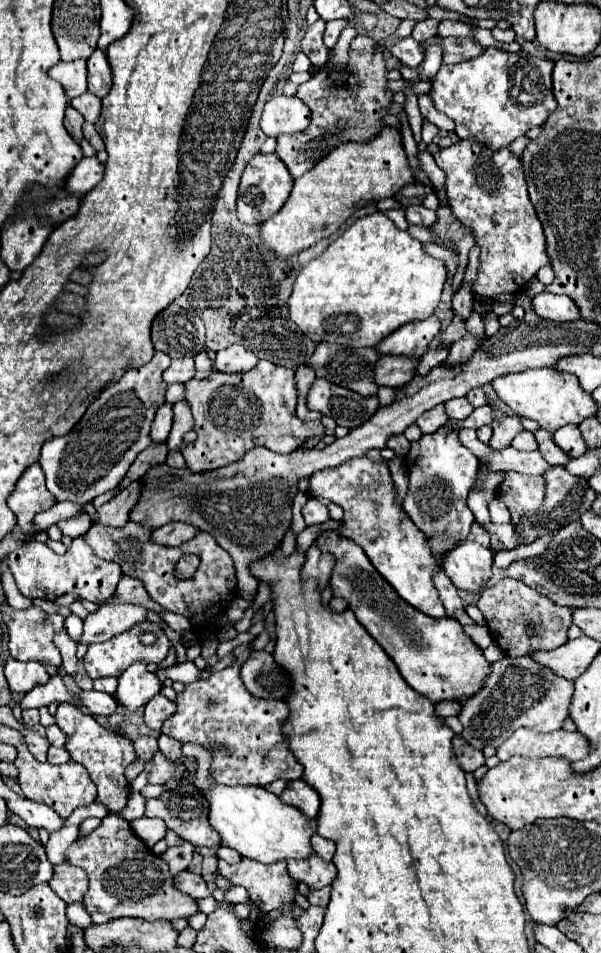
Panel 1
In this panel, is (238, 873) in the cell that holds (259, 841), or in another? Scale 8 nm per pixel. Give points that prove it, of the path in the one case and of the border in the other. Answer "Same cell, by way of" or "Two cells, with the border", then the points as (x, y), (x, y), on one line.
Two cells, with the border (243, 857), (251, 858), (252, 860), (267, 865), (275, 864), (276, 862), (287, 861)

